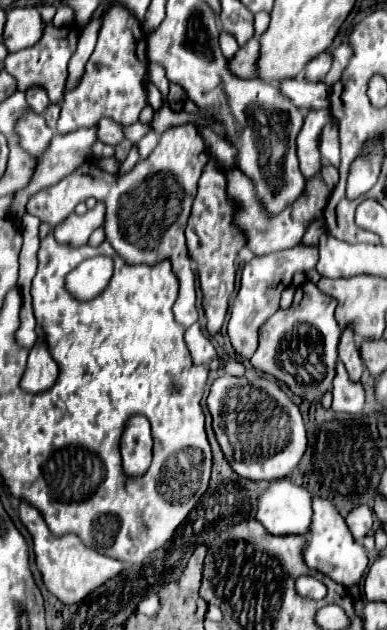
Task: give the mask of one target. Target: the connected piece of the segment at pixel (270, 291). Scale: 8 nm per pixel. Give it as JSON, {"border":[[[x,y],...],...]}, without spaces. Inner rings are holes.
{"border":[[[301,242],[301,244],[287,248],[287,250],[279,250],[279,252],[265,254],[265,256],[253,256],[243,266],[241,288],[237,292],[233,306],[231,306],[231,318],[229,318],[229,324],[227,324],[231,344],[233,344],[233,348],[239,356],[243,356],[245,360],[253,356],[253,352],[257,350],[257,332],[259,332],[261,324],[277,312],[281,292],[287,286],[291,286],[291,280],[297,272],[307,274],[309,270],[313,270],[317,260],[319,260],[317,246],[305,246]]]}

